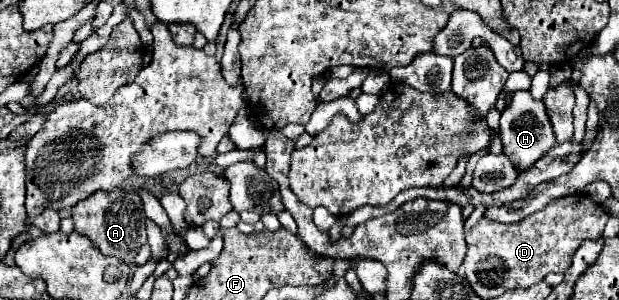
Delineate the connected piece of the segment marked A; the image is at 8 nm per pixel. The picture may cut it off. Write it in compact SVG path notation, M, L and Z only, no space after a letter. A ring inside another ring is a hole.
M121 188L111 192L99 190L73 206L73 222L75 222L75 232L87 236L99 248L101 254L115 256L127 264L133 262L139 248L147 242L145 212L137 192L125 192Z

